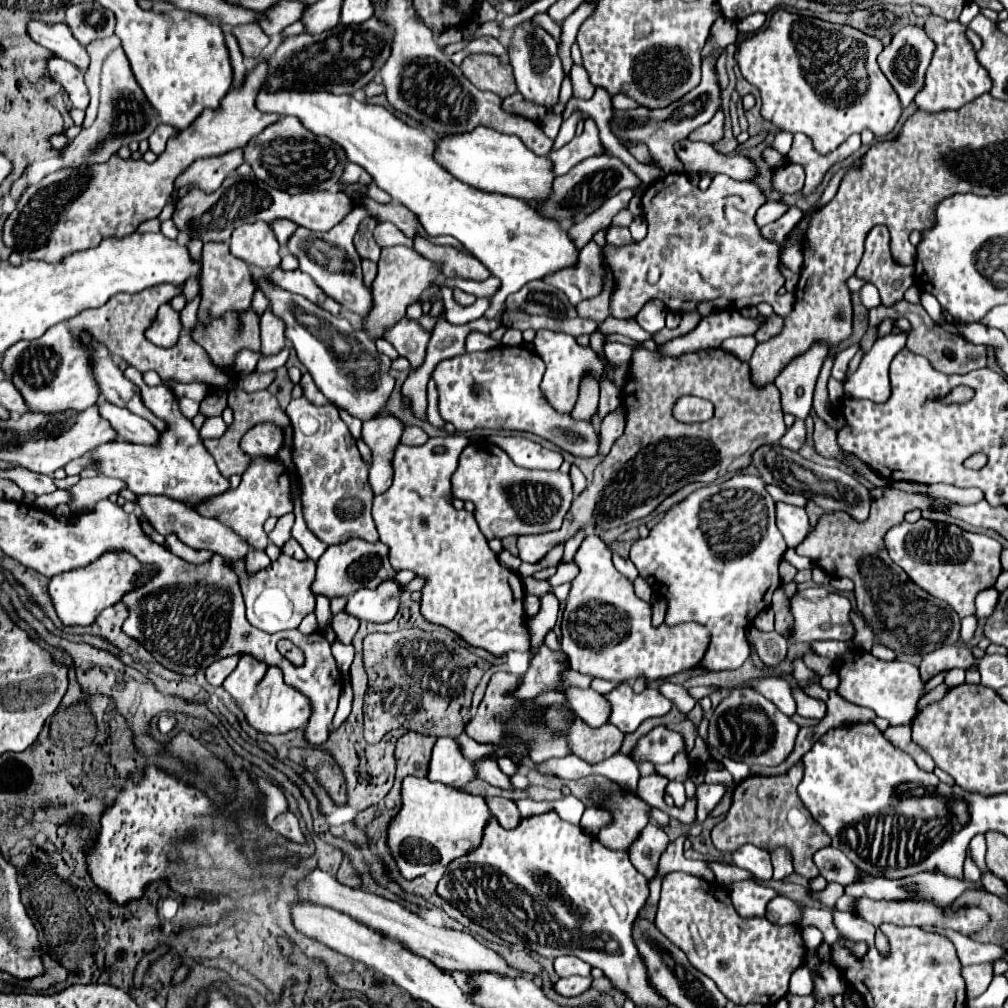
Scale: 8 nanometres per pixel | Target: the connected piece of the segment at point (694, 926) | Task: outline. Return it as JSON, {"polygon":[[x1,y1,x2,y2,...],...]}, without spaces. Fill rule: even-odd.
{"polygon":[[672,871,662,877,654,925,736,1005,774,1005,788,993,790,973,804,963,806,949,798,925,774,925,766,917,742,919,734,911,726,887,684,871],[720,963,726,963,726,969]]}

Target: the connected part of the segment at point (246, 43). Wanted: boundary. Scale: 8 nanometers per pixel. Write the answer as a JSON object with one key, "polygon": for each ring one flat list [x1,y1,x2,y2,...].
{"polygon":[[254,23,242,25,242,27,236,25,236,27,232,29,232,33,234,33,234,37,238,39,242,53,244,53,246,57,250,57,250,59,258,57,258,55,262,53,262,49,266,47,266,43,268,43,268,37,264,35,264,31,262,31,262,29,254,29]]}

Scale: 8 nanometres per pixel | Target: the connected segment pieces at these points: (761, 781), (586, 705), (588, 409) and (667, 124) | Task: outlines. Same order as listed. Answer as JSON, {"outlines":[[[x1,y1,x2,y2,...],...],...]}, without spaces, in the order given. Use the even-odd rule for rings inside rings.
{"outlines":[[[788,771,784,775,778,777,748,777,742,783,736,785,734,793,732,793,732,805,728,815,712,829,712,843,718,851,732,855,736,849,740,849,746,843,752,843,768,853,786,847,792,855,792,865,794,871,806,879,812,879,818,875,818,869,812,861,814,851,818,851,820,847,830,845,830,837,826,837,826,833,822,833,822,827,812,821,810,813,806,813,806,809,802,807,802,801,798,801,796,795,796,787,798,781,802,779,802,771],[798,807,804,815,806,815,806,827,804,829,794,829,790,827,790,823,786,821,786,813]],[[560,689,562,693,568,695,568,703,574,707,576,715,586,721,590,727,602,727,608,721,610,714,610,704,602,701,602,695,592,691,592,689]],[[586,377,580,385,580,395,572,411,574,419,592,419,598,411,598,383,592,377]],[[718,53,708,57,702,65,702,81,698,87,694,87,690,93,686,93,682,99,670,103,668,107,662,109,648,109,648,107,636,107,636,109,612,109,614,117,610,121,610,129,614,137,624,145,624,143,644,143,650,151,652,165,660,167,664,173,682,173,684,167,678,163,678,157,674,153,674,143,680,139,686,139,692,129,698,125,704,125,710,121,710,117,716,113,720,107,720,87,716,83,714,75,714,65,716,65]]]}

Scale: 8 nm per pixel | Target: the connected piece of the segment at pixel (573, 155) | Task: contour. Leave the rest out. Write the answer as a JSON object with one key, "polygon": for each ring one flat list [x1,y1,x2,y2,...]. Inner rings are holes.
{"polygon":[[588,117,584,123,582,135,574,137,570,143,566,143,560,149,552,149,548,153,548,159,552,161,554,175,564,175,576,163,584,161,586,157,600,155,600,153,602,153,602,145,600,145,600,137,598,137,598,127,596,127,594,119]]}

